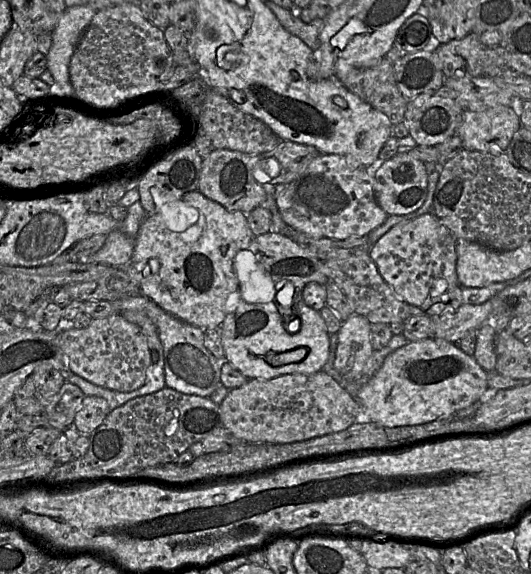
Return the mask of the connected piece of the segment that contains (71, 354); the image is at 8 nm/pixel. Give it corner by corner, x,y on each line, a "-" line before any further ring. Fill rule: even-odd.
121,314
92,319
90,325
83,329
63,325
57,331
57,344
66,359
67,373
74,373
114,391
131,392
140,388
151,363
150,350
142,330

